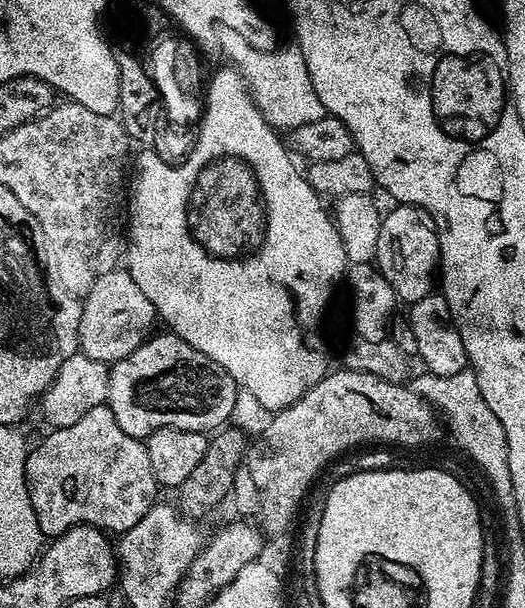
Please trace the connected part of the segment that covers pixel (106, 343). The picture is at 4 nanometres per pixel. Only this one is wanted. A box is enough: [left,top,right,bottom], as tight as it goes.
[79,268,157,363]

